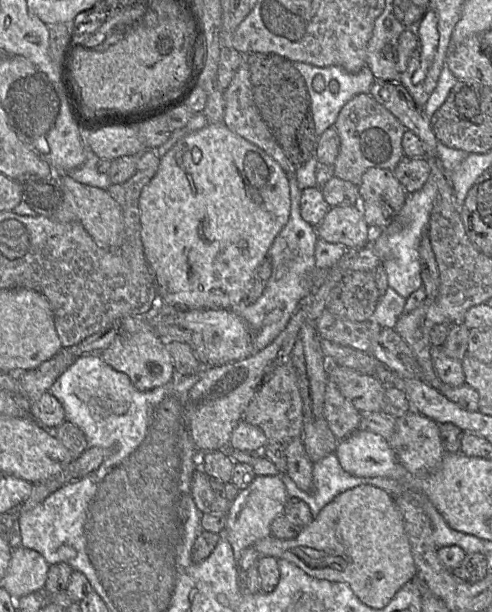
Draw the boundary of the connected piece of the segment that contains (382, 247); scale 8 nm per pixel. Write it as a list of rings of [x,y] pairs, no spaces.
[[[431,162],[431,173],[424,186],[408,193],[403,208],[384,230],[372,232],[371,246],[386,270],[388,285],[404,298],[422,286],[419,246],[437,198],[438,187],[433,177],[433,162]]]

